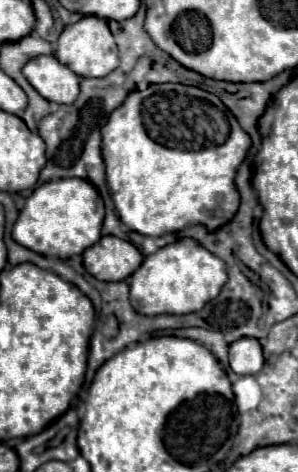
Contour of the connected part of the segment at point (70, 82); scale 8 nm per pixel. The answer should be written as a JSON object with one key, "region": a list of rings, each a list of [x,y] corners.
{"region":[[[36,56],[26,62],[22,72],[34,90],[48,102],[72,104],[80,92],[80,78],[54,56]]]}

